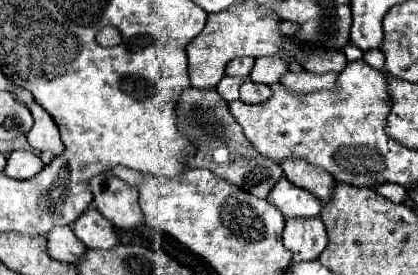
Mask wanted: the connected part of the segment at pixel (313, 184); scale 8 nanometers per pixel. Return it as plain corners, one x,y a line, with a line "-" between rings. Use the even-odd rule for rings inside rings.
287,159
287,163
281,163
281,169
291,183
311,191
323,203
331,199
335,181
321,167
311,167
311,163
303,163
301,159

